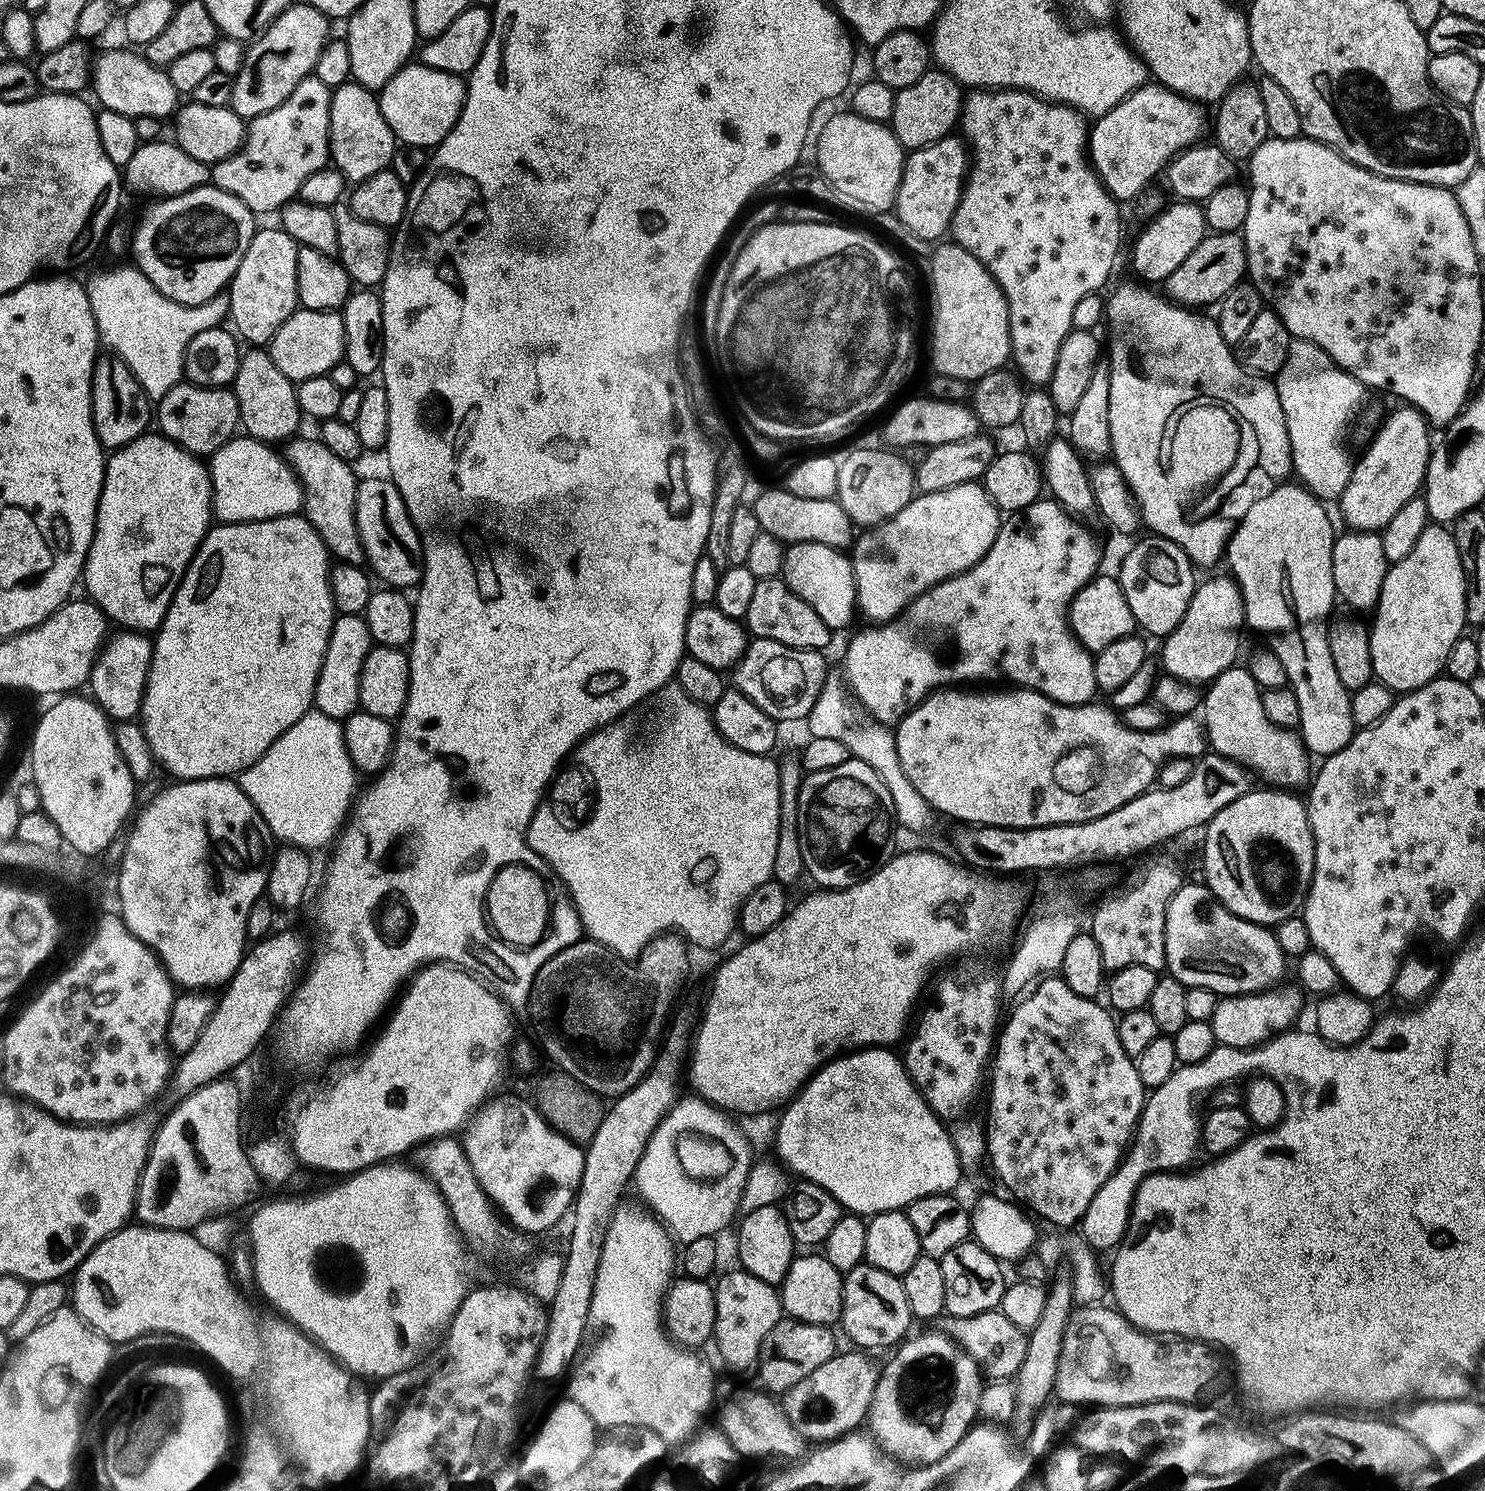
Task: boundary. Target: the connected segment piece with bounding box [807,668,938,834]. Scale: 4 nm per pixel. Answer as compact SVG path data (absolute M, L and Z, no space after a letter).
M829 669L822 693L819 694L807 721L812 737L837 739L846 746L853 759L866 762L882 778L883 785L890 792L893 817L899 825L901 823L908 831L916 834L924 834L935 826L936 820L938 821L936 810L922 798L918 790L914 790L914 786L902 770L895 733L887 725L878 723L855 702L839 669Z

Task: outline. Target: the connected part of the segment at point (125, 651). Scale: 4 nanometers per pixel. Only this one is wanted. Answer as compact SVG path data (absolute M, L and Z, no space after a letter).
M131 630L117 631L117 636L113 635L100 650L100 657L96 659L92 672L88 675L87 687L90 691L91 699L95 700L109 721L119 722L121 720L136 720L140 715L140 707L144 701L144 691L148 685L148 671L152 661L153 641L145 633Z

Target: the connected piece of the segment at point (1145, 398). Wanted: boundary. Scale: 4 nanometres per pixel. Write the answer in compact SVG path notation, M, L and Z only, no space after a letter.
M1143 283L1136 284L1120 284L1112 293L1106 296L1104 306L1103 319L1105 321L1112 320L1112 356L1110 355L1110 442L1112 443L1111 459L1118 466L1118 470L1122 474L1122 478L1126 478L1128 489L1132 492L1132 499L1135 500L1137 508L1140 509L1140 519L1143 527L1149 533L1166 538L1170 542L1174 542L1178 546L1182 546L1182 550L1190 557L1193 565L1199 566L1201 569L1208 568L1211 564L1221 563L1222 557L1225 555L1228 547L1228 540L1232 537L1232 531L1235 530L1242 517L1246 514L1246 510L1250 510L1250 506L1254 506L1254 502L1258 502L1258 498L1262 498L1271 488L1275 488L1278 482L1284 482L1293 475L1292 470L1292 451L1290 450L1290 438L1286 430L1286 422L1282 414L1282 402L1278 402L1278 390L1275 383L1271 379L1257 376L1243 368L1240 365L1237 353L1233 351L1227 342L1222 338L1220 327L1217 326L1215 319L1211 315L1201 314L1199 311L1186 308L1182 304L1177 304L1168 299L1167 295L1161 294L1159 291L1153 290L1151 287L1145 286Z

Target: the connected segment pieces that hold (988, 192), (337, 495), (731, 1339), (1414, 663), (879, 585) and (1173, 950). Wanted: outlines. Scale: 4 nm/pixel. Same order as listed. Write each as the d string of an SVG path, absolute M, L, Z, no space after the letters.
M997 88L995 90L972 90L967 93L962 109L963 139L970 149L970 167L968 178L964 182L964 192L960 195L958 206L954 210L954 218L950 229L950 236L955 243L960 244L998 282L1002 294L1008 303L1008 333L1012 343L1011 363L1018 373L1021 381L1028 386L1047 386L1052 380L1054 366L1058 362L1058 350L1069 332L1073 331L1072 319L1074 318L1074 306L1082 301L1082 298L1099 293L1112 267L1116 264L1116 255L1120 252L1120 208L1121 205L1106 190L1106 186L1100 181L1100 175L1094 171L1088 159L1088 133L1089 121L1084 113L1070 105L1053 103L1032 92L1022 89Z
M293 438L283 445L282 455L304 488L302 514L318 530L322 542L328 547L329 557L342 564L363 565L364 547L358 534L356 521L356 486L358 475L351 463L331 450L318 439Z
M736 1270L733 1276L726 1277L718 1284L710 1354L725 1379L732 1380L736 1386L757 1383L760 1371L756 1347L762 1334L766 1334L766 1330L770 1330L770 1326L781 1319L780 1293L773 1285L762 1282L762 1278L754 1278L748 1272Z
M1429 523L1426 530L1422 530L1422 535L1418 538L1418 542L1414 545L1414 550L1410 550L1410 554L1406 554L1406 558L1402 558L1402 562L1391 565L1386 574L1386 578L1382 582L1382 594L1380 601L1376 603L1374 609L1374 617L1376 621L1371 621L1370 631L1370 658L1372 659L1372 674L1379 683L1385 684L1392 689L1393 693L1403 694L1413 692L1422 686L1426 686L1431 680L1435 680L1437 676L1444 672L1444 663L1446 662L1446 654L1450 654L1450 646L1454 646L1454 642L1458 642L1460 636L1465 635L1466 621L1466 586L1468 581L1464 578L1464 567L1462 566L1462 558L1458 554L1458 546L1454 542L1451 531L1443 524Z
M973 482L971 484L963 484L962 486L950 486L950 490L938 490L937 492L925 492L923 494L913 495L912 501L902 510L898 510L898 514L894 514L889 520L882 524L875 525L871 529L869 536L855 537L854 543L850 549L850 559L852 561L852 569L854 570L854 578L856 579L856 602L858 605L859 615L865 616L868 622L887 622L895 620L909 604L915 602L923 592L928 592L935 584L940 584L944 580L954 578L958 574L962 574L966 570L970 570L975 564L985 556L990 550L990 546L994 546L994 538L998 534L1002 523L1002 513L997 508L996 503L986 494L983 483Z
M1181 883L1180 889L1170 898L1166 910L1166 958L1167 975L1182 982L1184 987L1205 988L1216 993L1217 997L1246 996L1250 992L1266 992L1277 987L1284 976L1284 951L1278 946L1276 935L1265 925L1243 920L1240 916L1225 908L1207 884Z

